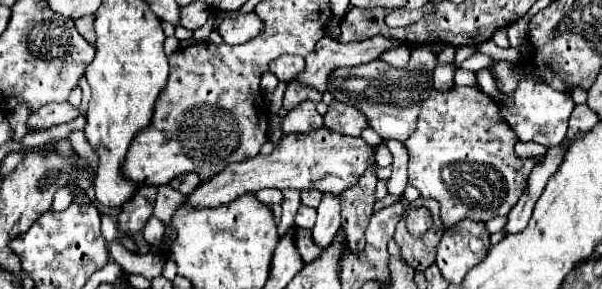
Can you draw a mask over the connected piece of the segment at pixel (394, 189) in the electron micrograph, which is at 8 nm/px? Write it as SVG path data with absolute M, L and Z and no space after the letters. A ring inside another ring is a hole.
M389 140L387 142L391 154L393 154L393 172L387 180L387 190L389 196L401 196L405 186L407 186L407 148L399 140Z

